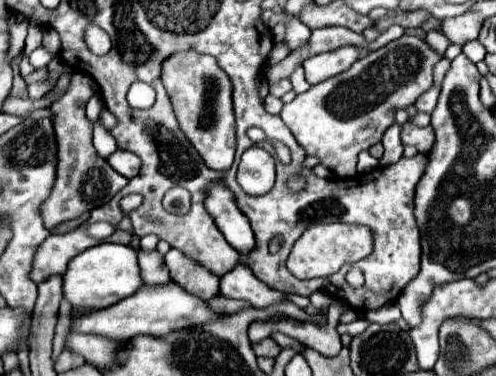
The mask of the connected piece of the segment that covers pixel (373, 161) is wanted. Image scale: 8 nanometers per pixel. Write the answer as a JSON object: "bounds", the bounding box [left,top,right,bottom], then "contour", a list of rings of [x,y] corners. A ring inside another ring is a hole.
{"bounds":[357,150,377,174],"contour":[[[363,150],[361,154],[359,154],[359,164],[357,164],[357,170],[359,170],[359,174],[365,174],[365,172],[371,172],[371,170],[375,170],[377,168],[377,158],[373,158],[367,150]]]}

